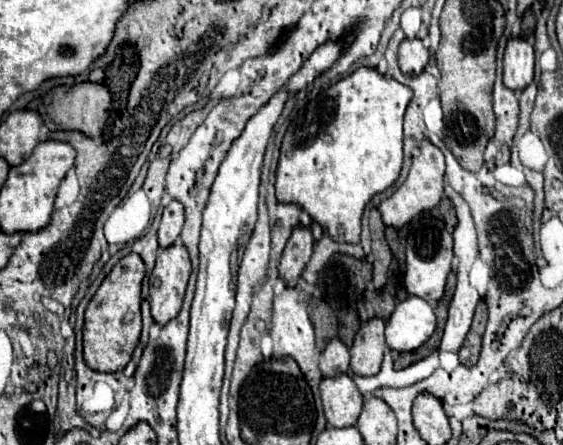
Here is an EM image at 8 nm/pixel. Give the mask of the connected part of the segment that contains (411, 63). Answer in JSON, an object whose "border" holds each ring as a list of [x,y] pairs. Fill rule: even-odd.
{"border":[[[404,40],[400,44],[400,50],[398,50],[398,64],[400,64],[400,70],[406,74],[406,76],[418,76],[426,64],[428,64],[428,48],[418,40]]]}

